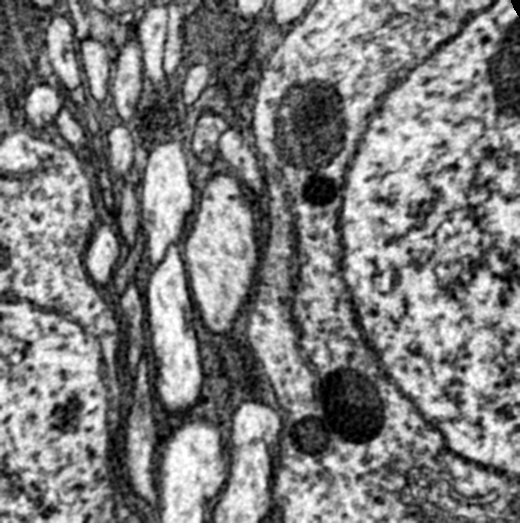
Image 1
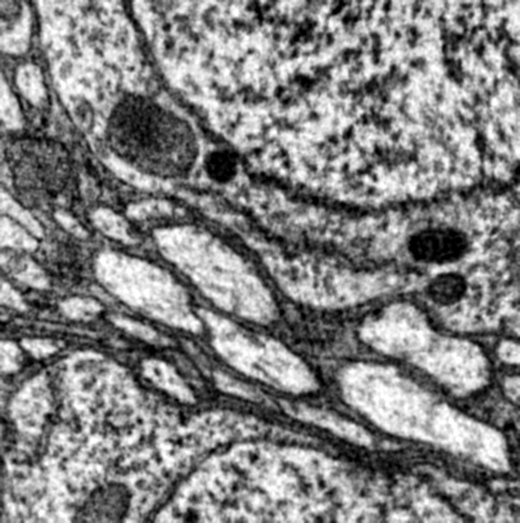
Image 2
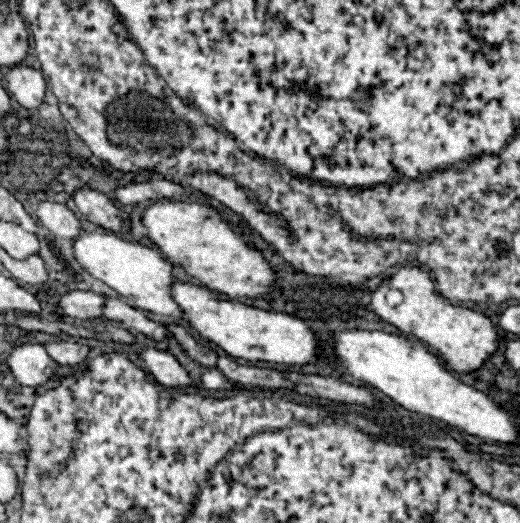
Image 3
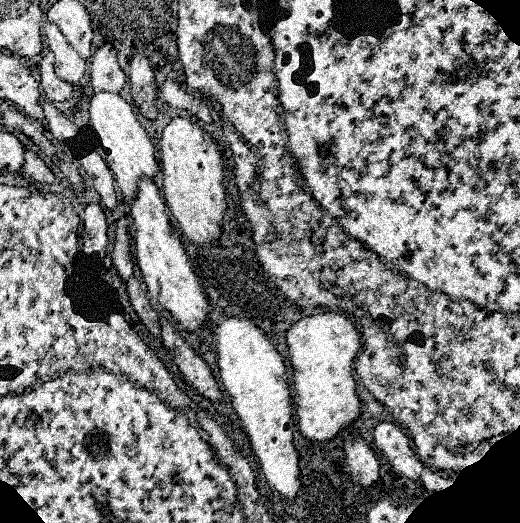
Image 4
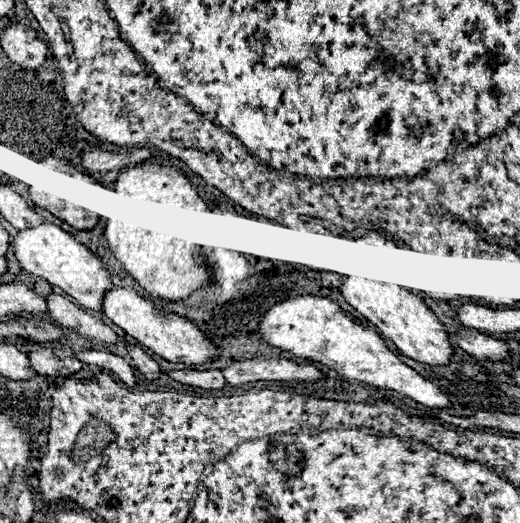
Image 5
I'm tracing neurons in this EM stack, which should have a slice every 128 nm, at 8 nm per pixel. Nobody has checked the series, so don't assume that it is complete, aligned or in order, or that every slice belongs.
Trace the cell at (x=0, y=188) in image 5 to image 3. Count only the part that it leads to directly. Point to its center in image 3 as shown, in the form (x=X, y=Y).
(x=60, y=221)

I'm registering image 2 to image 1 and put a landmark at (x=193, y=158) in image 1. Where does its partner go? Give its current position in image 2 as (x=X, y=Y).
(x=144, y=257)

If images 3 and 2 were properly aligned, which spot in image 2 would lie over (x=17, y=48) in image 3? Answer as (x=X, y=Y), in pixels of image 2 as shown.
(x=18, y=32)

